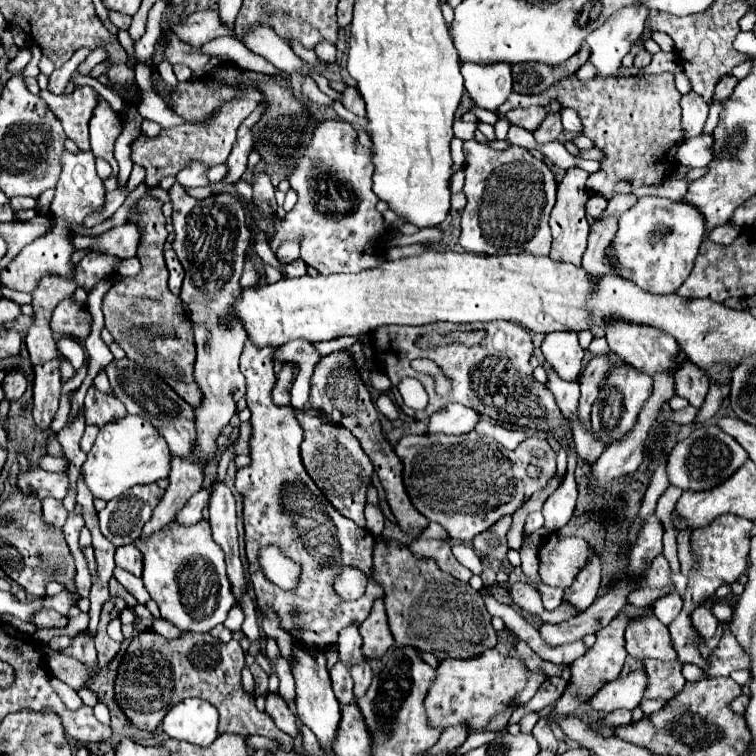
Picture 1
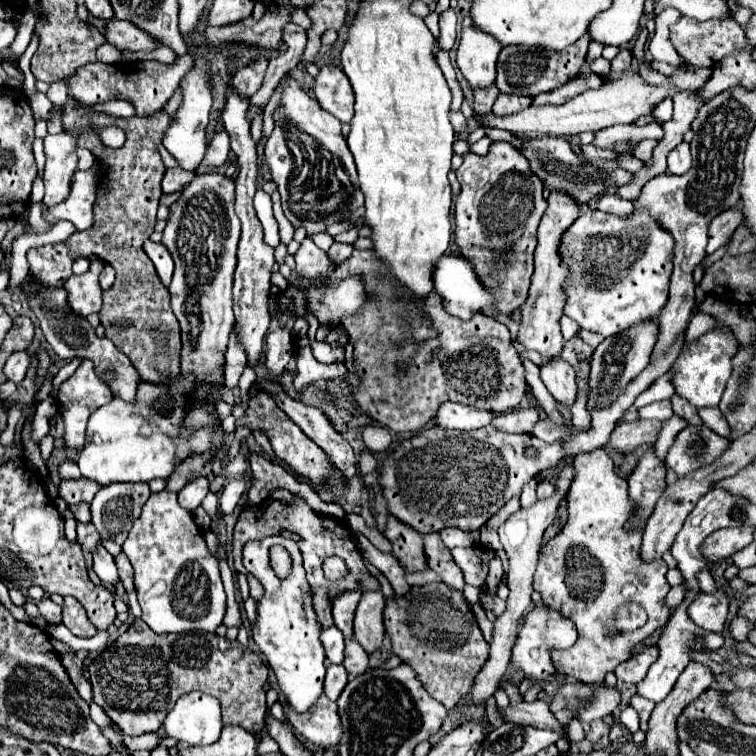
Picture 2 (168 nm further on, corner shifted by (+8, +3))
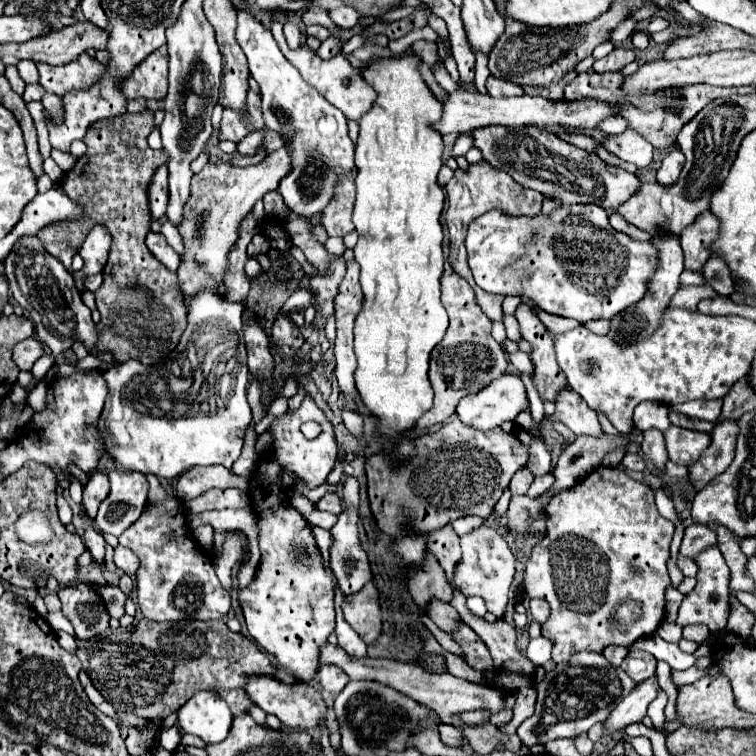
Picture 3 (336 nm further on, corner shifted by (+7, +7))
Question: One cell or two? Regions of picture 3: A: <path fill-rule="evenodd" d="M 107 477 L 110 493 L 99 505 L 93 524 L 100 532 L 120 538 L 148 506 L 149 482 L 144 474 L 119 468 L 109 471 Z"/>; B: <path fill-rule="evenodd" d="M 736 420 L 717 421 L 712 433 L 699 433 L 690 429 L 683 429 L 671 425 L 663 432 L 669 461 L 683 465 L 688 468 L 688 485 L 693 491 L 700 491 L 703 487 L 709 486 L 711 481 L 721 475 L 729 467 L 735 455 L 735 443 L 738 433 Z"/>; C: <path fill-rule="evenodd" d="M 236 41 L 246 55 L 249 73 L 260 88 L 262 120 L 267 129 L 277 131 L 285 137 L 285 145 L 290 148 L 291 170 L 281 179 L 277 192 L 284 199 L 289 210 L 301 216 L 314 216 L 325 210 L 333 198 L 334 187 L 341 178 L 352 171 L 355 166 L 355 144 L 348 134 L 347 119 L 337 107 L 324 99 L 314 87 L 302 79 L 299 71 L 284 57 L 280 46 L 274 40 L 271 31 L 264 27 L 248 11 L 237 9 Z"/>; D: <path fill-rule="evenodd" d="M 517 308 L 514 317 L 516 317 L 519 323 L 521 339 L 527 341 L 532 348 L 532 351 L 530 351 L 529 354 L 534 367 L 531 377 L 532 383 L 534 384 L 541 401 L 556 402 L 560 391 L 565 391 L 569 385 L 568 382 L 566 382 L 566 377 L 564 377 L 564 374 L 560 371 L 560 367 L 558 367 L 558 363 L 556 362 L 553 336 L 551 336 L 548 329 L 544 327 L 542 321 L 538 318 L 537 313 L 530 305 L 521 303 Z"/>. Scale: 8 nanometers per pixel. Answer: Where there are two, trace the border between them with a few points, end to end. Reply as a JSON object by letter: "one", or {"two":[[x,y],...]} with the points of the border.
{"A":"one","B":{"two":[[709,434],[709,444],[696,460],[687,467]]},"C":"one","D":"one"}

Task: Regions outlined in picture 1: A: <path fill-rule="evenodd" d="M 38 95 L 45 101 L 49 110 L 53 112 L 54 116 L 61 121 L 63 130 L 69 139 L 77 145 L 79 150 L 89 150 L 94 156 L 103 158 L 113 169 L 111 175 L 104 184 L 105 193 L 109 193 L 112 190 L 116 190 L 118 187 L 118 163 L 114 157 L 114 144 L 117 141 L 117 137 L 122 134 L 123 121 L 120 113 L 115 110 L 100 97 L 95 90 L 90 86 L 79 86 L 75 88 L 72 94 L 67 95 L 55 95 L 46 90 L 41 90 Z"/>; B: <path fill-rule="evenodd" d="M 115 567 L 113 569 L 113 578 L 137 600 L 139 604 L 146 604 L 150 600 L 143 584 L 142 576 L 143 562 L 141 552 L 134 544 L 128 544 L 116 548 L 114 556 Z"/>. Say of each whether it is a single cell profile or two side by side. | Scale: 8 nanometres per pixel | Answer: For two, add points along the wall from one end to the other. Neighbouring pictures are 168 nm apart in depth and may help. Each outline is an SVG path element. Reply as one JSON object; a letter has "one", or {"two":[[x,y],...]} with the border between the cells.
{"A":{"two":[[101,98],[94,107],[87,126],[90,140]]},"B":{"two":[[115,565],[127,570],[139,577]]}}

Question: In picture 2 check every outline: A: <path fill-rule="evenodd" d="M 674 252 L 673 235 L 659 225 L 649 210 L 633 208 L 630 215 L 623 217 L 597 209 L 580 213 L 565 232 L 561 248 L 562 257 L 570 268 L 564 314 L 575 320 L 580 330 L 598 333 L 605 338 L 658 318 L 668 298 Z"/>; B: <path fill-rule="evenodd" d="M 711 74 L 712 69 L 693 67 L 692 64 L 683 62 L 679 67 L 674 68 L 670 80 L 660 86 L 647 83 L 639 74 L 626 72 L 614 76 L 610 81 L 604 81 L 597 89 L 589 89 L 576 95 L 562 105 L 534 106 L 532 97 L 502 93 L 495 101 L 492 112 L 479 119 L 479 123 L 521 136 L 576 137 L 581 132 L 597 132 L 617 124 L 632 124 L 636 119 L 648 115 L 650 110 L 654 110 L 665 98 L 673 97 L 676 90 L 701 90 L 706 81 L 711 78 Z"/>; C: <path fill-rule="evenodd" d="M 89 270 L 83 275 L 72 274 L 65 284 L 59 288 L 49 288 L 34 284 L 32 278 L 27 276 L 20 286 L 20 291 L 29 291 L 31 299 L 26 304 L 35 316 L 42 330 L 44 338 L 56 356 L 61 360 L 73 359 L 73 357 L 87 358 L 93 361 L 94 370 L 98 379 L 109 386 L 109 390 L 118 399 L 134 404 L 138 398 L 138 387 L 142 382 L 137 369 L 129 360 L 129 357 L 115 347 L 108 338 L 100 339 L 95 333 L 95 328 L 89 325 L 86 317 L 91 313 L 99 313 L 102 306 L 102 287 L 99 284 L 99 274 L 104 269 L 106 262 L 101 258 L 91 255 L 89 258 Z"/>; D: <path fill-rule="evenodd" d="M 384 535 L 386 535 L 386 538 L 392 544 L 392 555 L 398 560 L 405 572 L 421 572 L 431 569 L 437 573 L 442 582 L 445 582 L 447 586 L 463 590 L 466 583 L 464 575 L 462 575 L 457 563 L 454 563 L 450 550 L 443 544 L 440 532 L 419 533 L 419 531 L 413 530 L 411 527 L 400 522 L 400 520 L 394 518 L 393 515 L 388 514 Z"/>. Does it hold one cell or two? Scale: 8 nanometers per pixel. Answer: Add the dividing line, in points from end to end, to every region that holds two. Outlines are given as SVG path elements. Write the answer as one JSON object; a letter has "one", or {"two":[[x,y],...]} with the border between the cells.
{"A":"one","B":{"two":[[532,104],[510,114],[498,115],[491,112]]},"C":{"two":[[61,287],[66,292],[65,298],[68,306],[77,315],[85,318]]},"D":{"two":[[422,534],[425,564],[428,568]]}}

